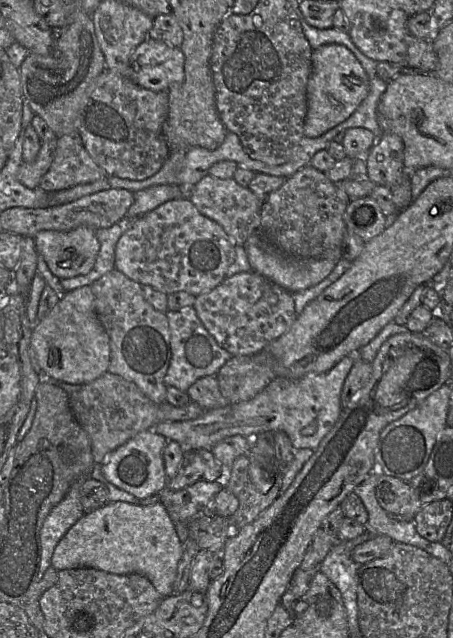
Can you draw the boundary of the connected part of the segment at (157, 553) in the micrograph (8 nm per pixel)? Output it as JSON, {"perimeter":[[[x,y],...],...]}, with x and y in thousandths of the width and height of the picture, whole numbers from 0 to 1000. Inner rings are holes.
{"perimeter":[[[238,787],[188,807],[141,839],[113,875],[126,895],[208,890],[236,898],[313,900],[360,937],[382,931],[382,915],[406,857],[358,787],[336,792]]]}

